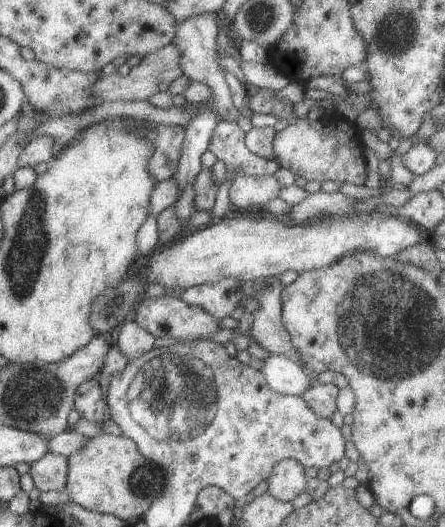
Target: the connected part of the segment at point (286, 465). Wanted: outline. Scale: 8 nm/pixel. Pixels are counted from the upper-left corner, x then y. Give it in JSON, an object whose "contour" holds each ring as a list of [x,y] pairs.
{"contour":[[[293,459],[280,460],[267,478],[268,493],[282,501],[292,501],[305,491],[305,468]]]}

